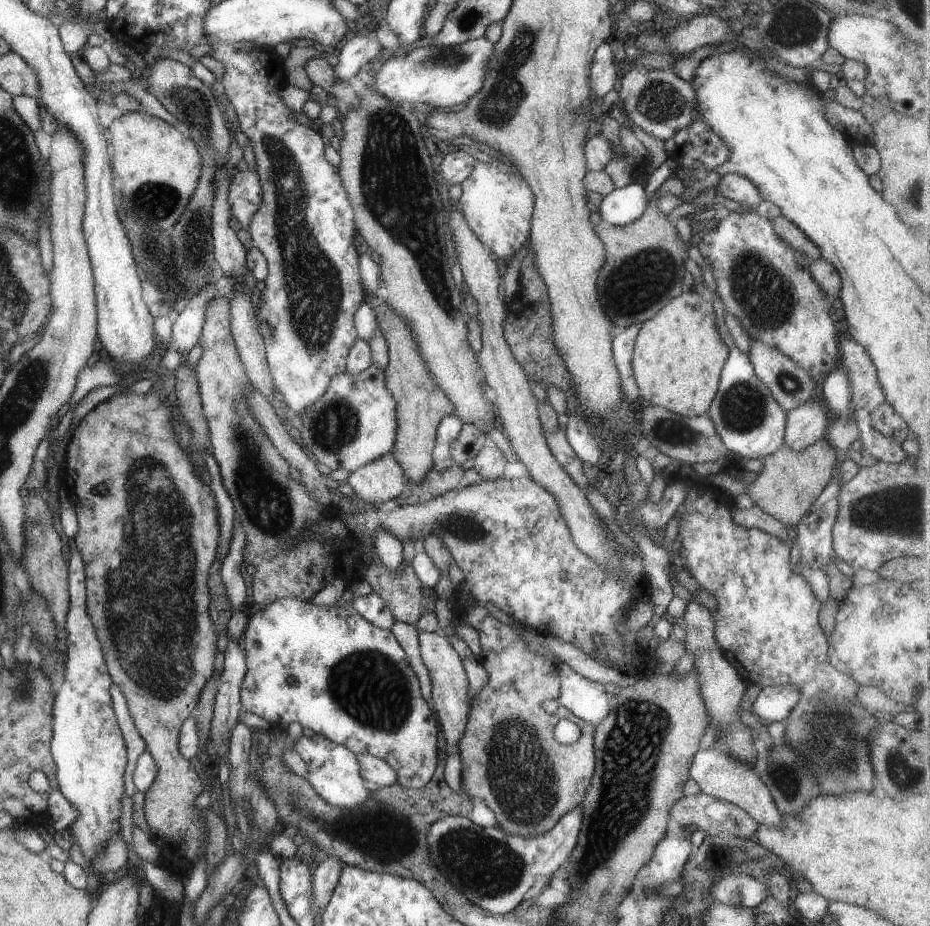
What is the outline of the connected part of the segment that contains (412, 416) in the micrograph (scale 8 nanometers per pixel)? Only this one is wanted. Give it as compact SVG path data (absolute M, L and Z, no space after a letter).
M366 295L365 301L374 309L377 325L387 340L389 363L385 374L386 388L396 400L398 426L393 454L396 462L402 466L407 480L420 484L426 478L428 470L432 468L432 449L437 444L437 426L442 418L454 412L452 410L454 406L448 400L448 396L438 388L438 384L434 384L406 320L394 312L394 308L384 297L379 295L378 298L372 298Z

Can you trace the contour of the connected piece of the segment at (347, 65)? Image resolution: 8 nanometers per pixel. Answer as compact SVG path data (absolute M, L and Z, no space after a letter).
M374 32L347 37L347 43L339 51L338 63L332 67L338 80L349 82L364 64L370 64L382 52L383 47Z

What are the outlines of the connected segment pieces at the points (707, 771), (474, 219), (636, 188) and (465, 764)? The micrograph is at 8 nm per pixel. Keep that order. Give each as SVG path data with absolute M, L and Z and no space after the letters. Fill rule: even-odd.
M715 747L699 748L690 764L690 776L698 783L702 793L736 804L746 810L748 816L756 820L759 825L768 824L776 828L782 826L781 812L768 787L755 775L754 766L746 766L740 760L734 760L728 752L720 751Z
M478 161L472 174L461 182L461 186L458 208L462 210L470 230L496 258L514 258L530 236L534 212L535 196L526 179L514 167L502 161Z
M636 182L628 183L603 198L599 213L608 224L627 225L640 218L648 204L645 188Z
M474 599L463 611L466 613L464 622L477 630L480 636L481 652L477 659L486 669L488 682L474 700L469 700L469 722L457 744L461 756L461 791L470 797L480 798L494 812L498 826L506 834L522 838L544 835L552 828L552 824L558 822L558 818L568 812L568 808L580 805L586 796L596 766L596 728L572 714L565 706L560 705L552 714L544 710L546 702L556 702L560 696L561 678L558 667L546 662L544 655L532 652L522 634L517 634L516 630L494 618L478 600ZM562 718L574 722L581 732L578 740L568 746L558 744L554 738L556 722Z

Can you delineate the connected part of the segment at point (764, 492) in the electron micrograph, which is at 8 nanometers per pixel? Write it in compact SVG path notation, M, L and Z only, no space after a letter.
M825 437L804 450L790 450L782 446L764 458L764 468L758 473L758 478L746 486L746 494L766 514L774 516L787 528L794 528L830 483L837 459L836 448L832 448Z

